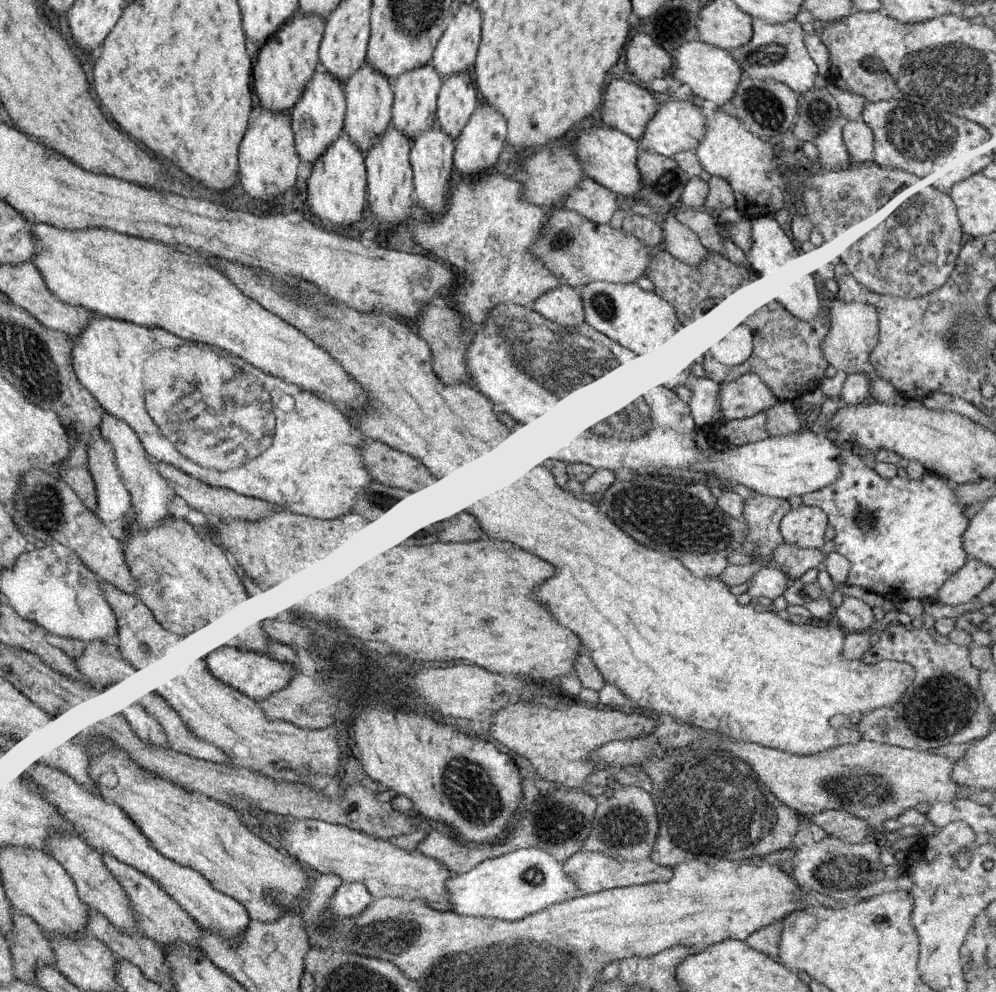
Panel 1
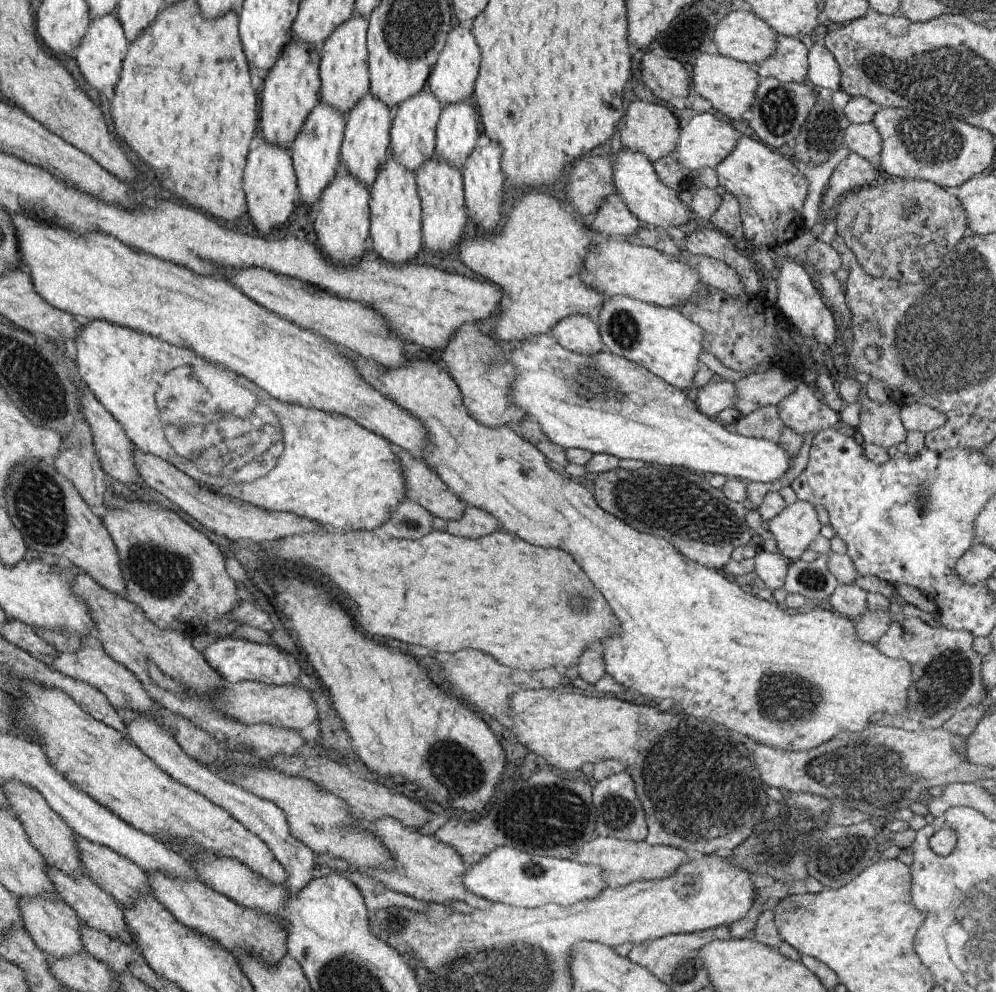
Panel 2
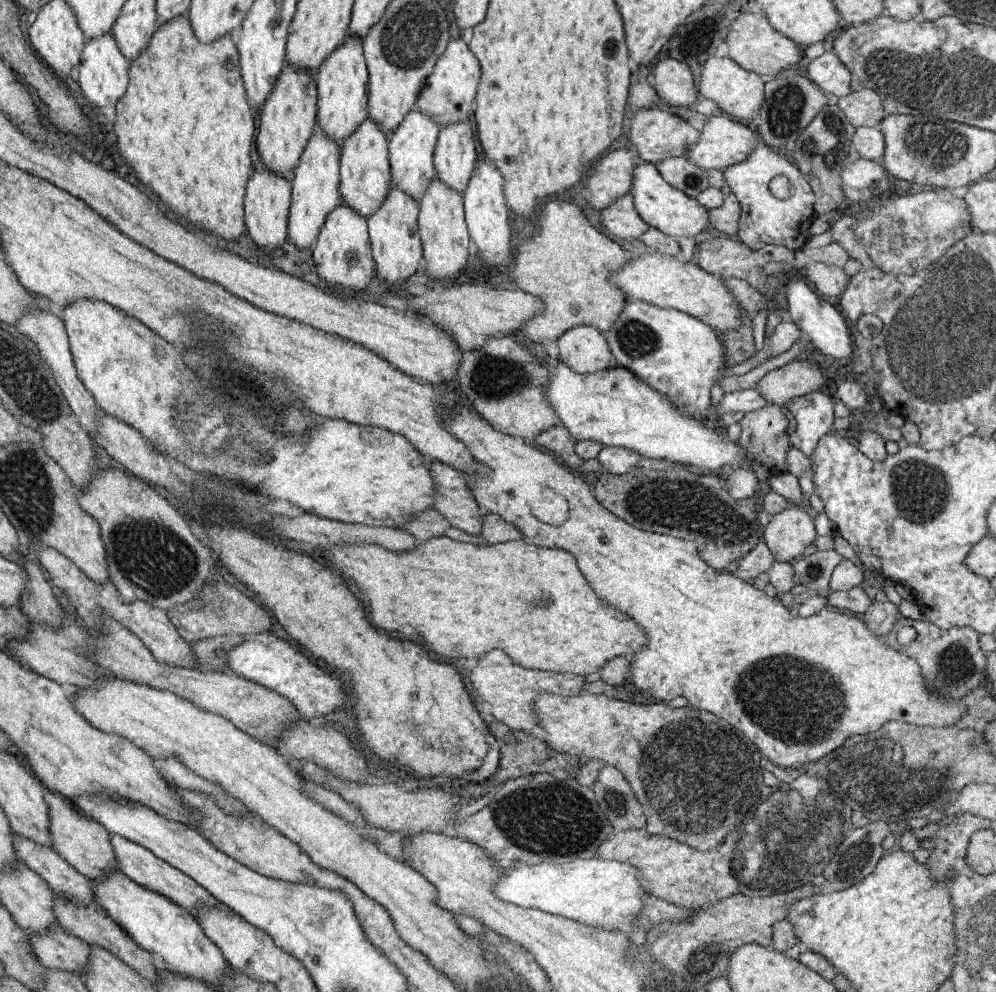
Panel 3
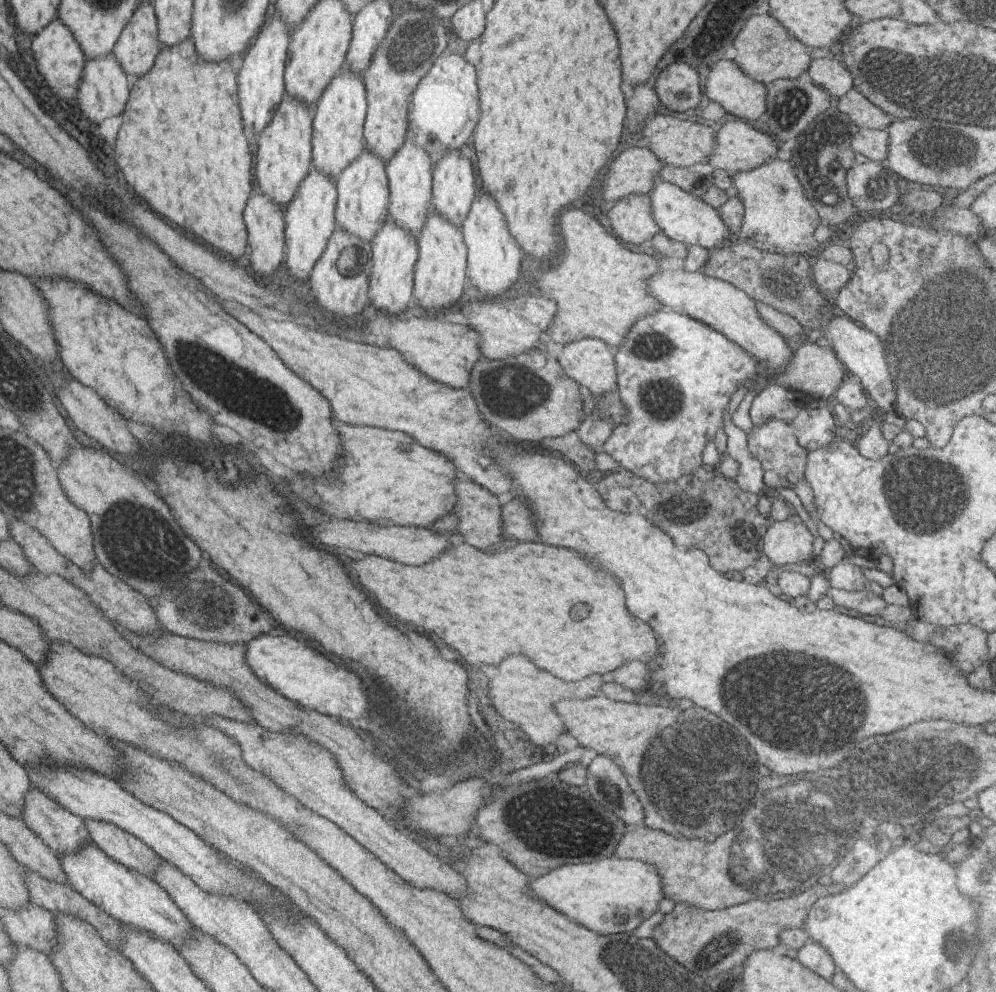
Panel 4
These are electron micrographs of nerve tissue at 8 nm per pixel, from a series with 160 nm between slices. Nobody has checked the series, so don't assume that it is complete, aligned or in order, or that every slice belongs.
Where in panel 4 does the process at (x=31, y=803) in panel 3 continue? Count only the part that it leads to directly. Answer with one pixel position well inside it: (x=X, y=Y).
(x=3, y=782)

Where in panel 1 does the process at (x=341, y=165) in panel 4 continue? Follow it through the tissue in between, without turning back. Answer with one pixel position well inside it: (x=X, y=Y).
(x=344, y=45)

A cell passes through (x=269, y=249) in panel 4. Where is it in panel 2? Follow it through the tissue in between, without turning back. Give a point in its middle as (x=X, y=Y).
(x=269, y=183)

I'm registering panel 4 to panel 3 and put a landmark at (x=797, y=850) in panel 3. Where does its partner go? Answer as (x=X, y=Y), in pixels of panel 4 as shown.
(x=797, y=850)

